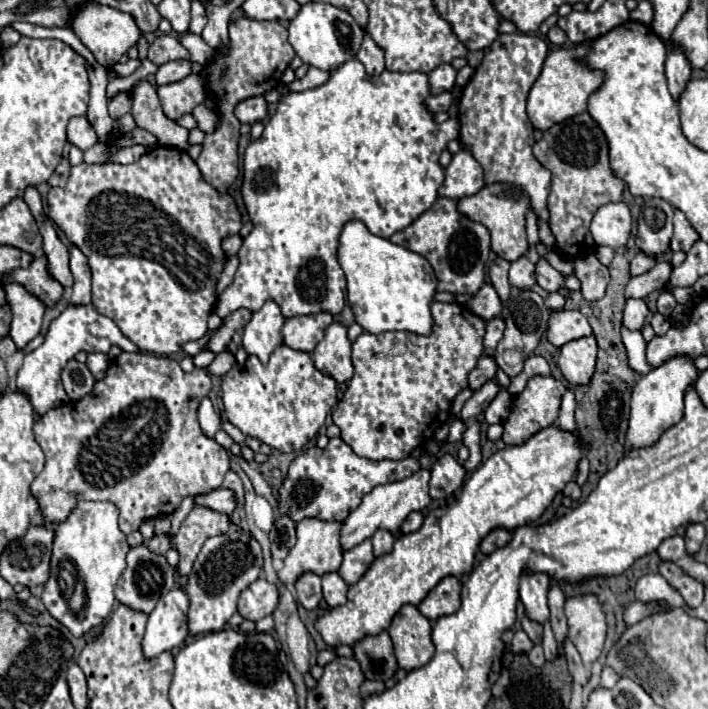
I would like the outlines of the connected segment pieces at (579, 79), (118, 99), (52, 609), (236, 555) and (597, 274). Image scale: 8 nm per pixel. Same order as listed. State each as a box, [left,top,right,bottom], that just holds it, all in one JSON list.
[[527,42,601,132],[108,93,132,119],[41,502,129,638],[185,526,263,636],[575,254,609,300]]

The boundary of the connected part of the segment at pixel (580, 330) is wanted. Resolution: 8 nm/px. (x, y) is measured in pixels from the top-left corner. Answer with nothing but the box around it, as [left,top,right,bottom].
[547,310,593,348]

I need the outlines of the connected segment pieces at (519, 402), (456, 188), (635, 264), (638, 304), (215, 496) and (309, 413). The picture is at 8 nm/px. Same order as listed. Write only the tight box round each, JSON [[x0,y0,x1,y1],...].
[[501,376,567,446],[437,148,485,200],[629,252,657,276],[623,298,649,330],[197,490,235,514],[221,344,337,452]]

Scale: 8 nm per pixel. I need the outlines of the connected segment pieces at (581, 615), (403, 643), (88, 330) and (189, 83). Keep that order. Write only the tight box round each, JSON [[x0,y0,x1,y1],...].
[[565,594,605,666],[389,604,435,672],[17,304,139,418],[157,74,207,120]]

